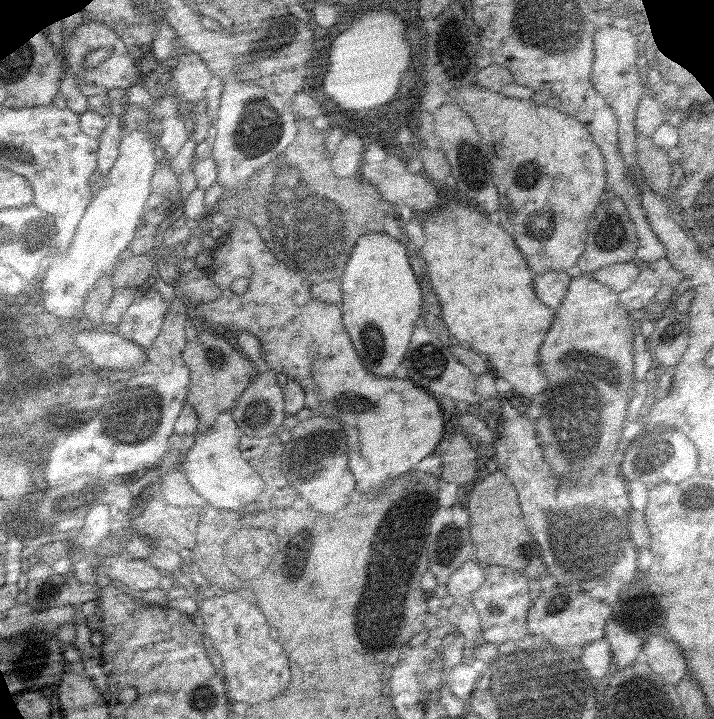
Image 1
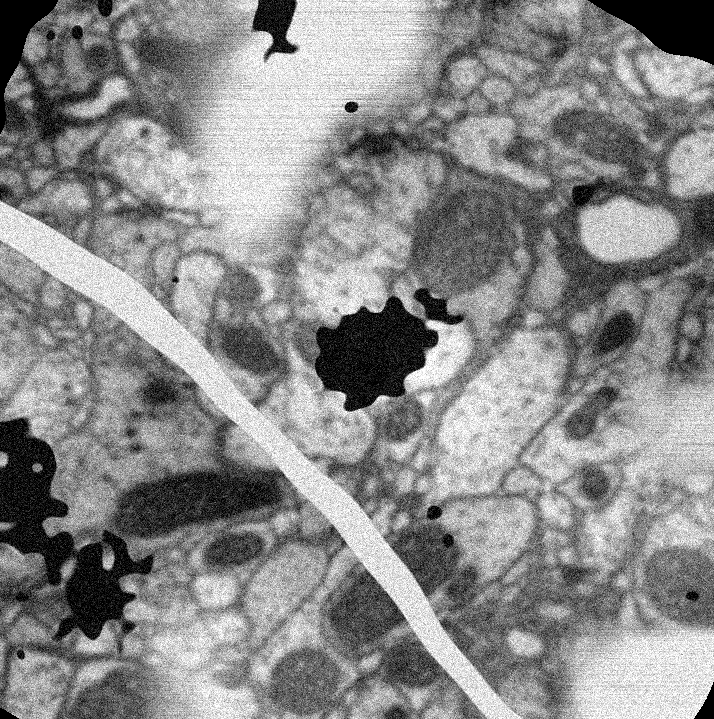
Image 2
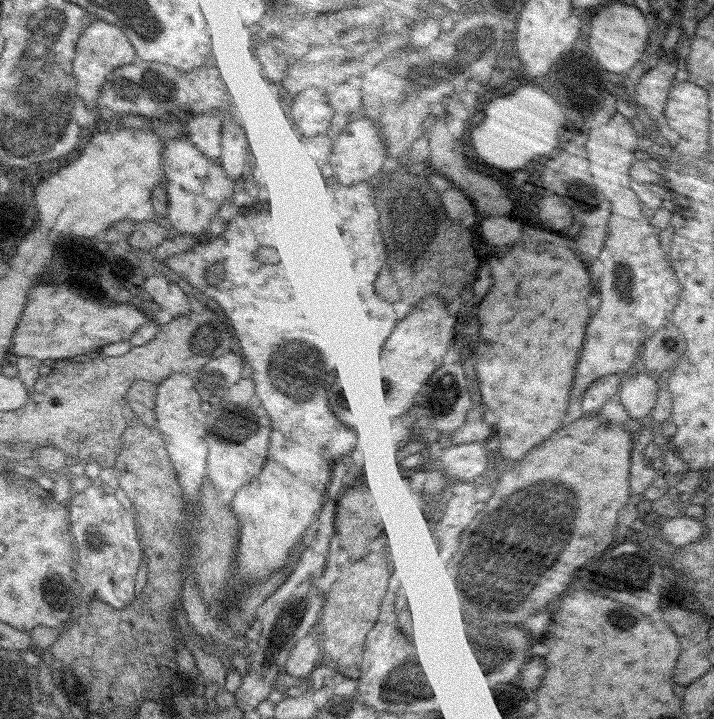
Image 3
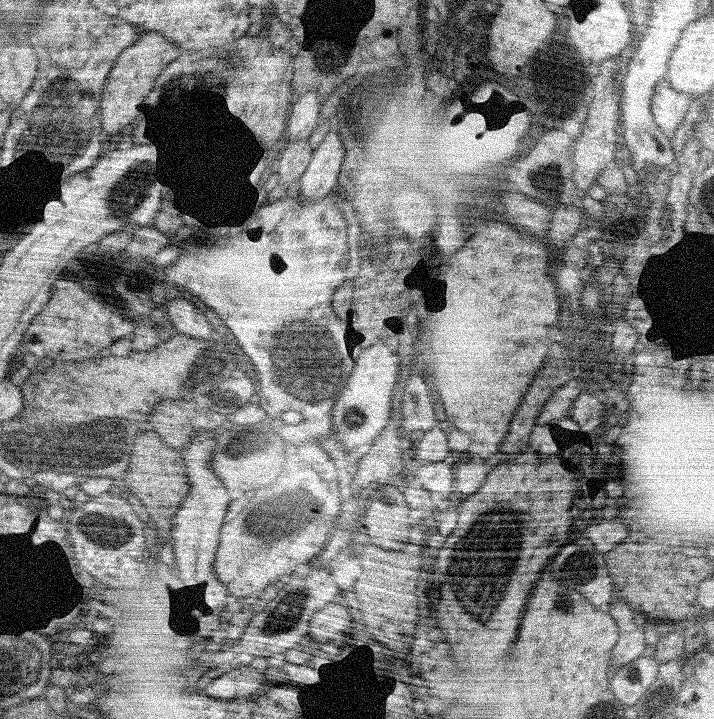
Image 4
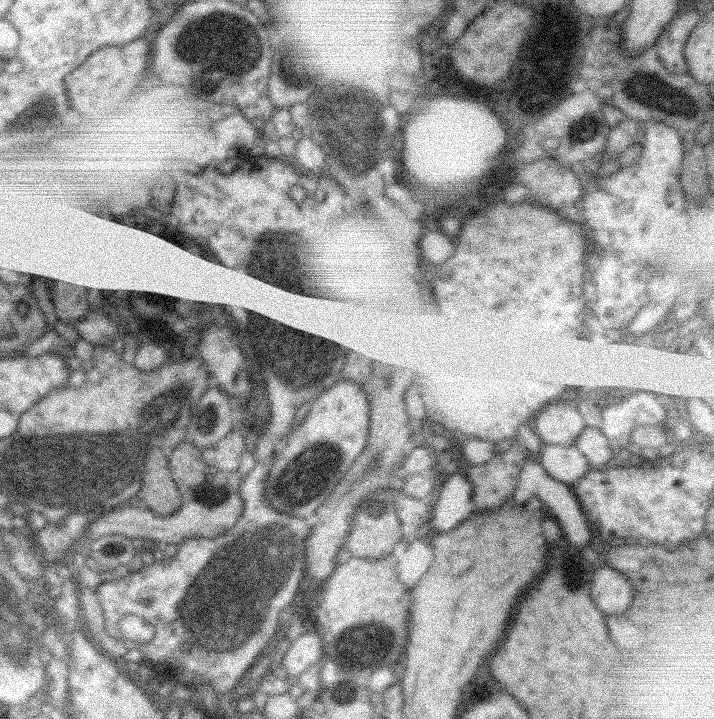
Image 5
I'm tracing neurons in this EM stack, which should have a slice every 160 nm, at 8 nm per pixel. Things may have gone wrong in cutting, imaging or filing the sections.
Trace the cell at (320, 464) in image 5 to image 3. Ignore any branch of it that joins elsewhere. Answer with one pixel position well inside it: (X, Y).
(415, 348)

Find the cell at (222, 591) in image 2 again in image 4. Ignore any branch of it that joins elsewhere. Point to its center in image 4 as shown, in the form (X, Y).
(332, 622)

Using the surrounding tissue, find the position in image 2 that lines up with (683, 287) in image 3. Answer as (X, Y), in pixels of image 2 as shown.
(639, 435)

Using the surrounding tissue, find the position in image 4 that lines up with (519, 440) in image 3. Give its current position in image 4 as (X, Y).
(484, 451)

